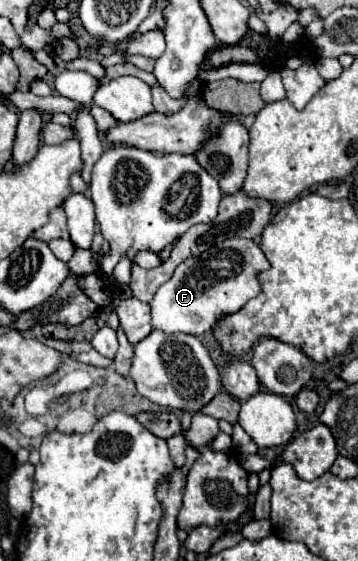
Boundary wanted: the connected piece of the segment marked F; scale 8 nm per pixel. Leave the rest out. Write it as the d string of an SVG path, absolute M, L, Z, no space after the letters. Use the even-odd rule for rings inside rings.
M229 238L221 242L207 260L203 260L203 254L191 256L181 262L175 268L175 274L155 292L151 300L151 324L155 330L161 330L165 334L183 332L201 336L205 332L211 332L223 316L235 314L261 292L257 274L269 268L271 262L265 258L259 244L247 238ZM203 270L209 276L205 280L205 286Z

